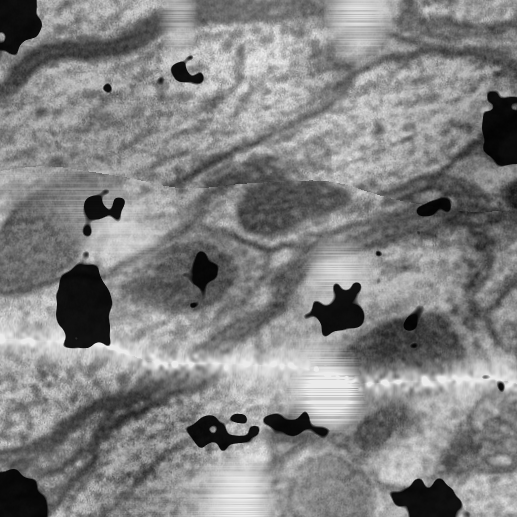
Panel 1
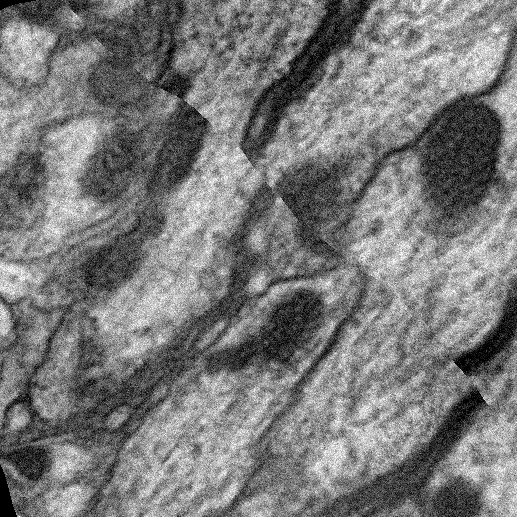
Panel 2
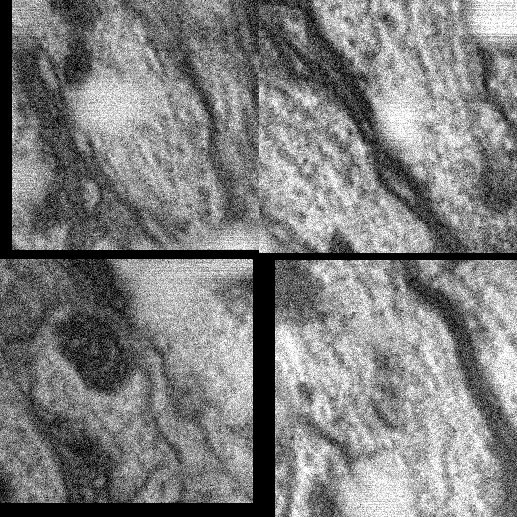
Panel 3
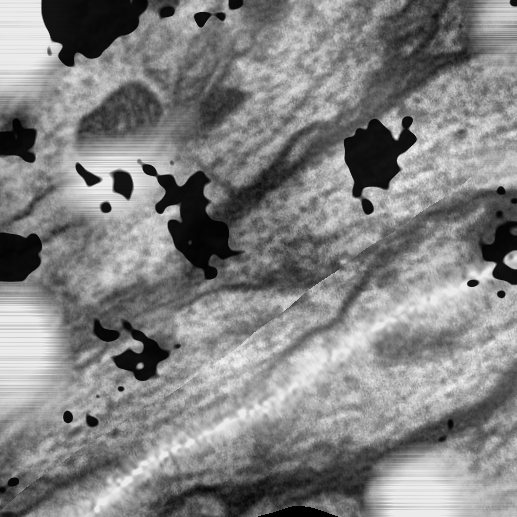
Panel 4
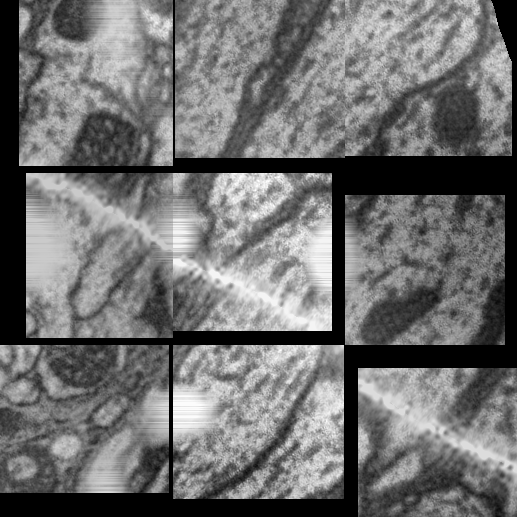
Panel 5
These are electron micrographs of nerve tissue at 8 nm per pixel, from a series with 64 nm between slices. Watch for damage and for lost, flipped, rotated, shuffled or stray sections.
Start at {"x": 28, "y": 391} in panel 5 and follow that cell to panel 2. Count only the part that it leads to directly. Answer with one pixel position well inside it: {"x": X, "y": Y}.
{"x": 19, "y": 417}

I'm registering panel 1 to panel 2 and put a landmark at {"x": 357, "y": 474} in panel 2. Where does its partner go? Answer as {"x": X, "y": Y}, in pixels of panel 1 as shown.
{"x": 246, "y": 35}

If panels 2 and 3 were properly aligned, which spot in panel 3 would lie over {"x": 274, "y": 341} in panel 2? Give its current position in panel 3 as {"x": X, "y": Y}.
{"x": 77, "y": 16}

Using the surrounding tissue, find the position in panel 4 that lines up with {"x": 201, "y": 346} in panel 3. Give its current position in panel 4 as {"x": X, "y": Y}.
{"x": 131, "y": 230}

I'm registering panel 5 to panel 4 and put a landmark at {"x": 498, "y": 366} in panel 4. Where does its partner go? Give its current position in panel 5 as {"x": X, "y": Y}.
{"x": 484, "y": 300}

